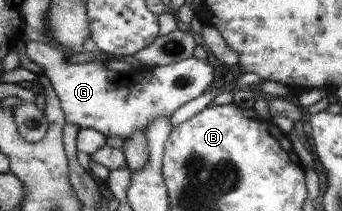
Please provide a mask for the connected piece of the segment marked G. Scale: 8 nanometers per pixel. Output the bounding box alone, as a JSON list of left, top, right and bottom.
[24,41,213,140]

